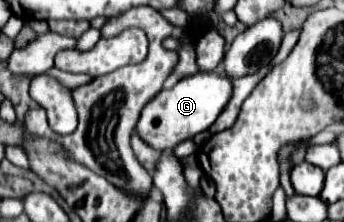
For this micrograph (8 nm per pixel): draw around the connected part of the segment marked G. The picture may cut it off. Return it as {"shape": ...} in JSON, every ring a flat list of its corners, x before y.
{"shape":[[199,71,191,77,177,81,177,85,173,85,171,89,163,89,161,93,157,93,141,111,135,131,141,135,145,143,149,143,157,151,173,149,177,143,191,139,201,131,207,131,231,101,231,93,233,93,231,77,227,77,221,71,211,73]]}

